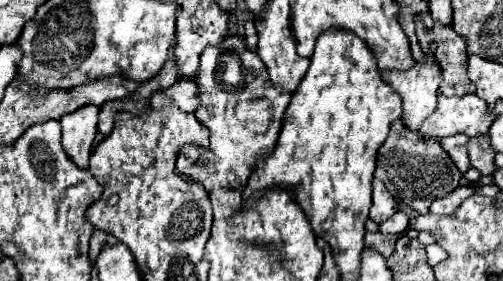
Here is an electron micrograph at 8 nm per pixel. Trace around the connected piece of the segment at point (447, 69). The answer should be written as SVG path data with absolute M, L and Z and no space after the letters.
M434 23L432 27L434 45L436 45L436 63L442 69L442 87L440 93L446 97L462 97L474 93L474 85L468 79L468 55L464 51L466 41L454 33L448 25Z

